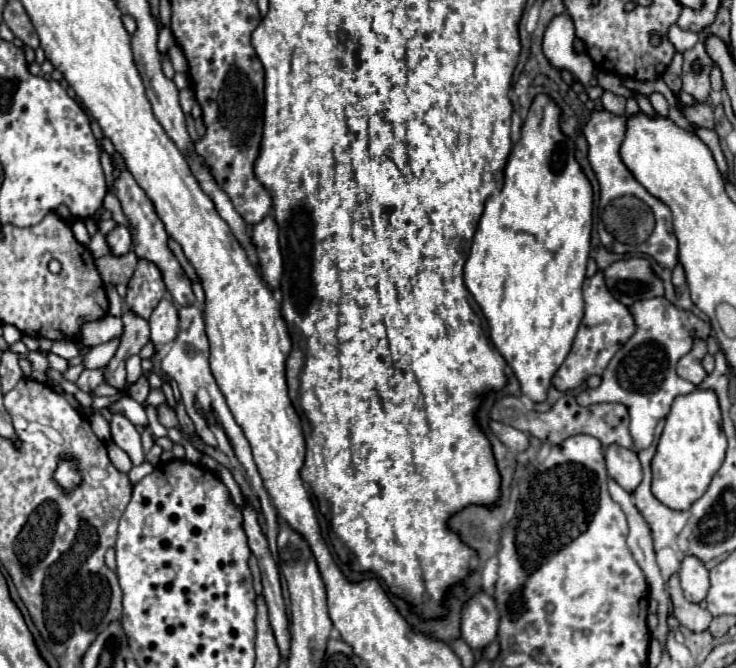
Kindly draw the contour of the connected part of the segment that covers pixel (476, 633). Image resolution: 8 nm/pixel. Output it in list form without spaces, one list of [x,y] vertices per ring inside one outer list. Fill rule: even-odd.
[[[476,594],[462,610],[462,638],[472,650],[484,650],[498,634],[498,608],[490,594]]]

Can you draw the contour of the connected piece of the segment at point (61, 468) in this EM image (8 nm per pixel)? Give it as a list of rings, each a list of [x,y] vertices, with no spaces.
[[[60,460],[54,478],[56,478],[56,482],[58,482],[62,488],[66,488],[66,490],[72,490],[74,486],[80,484],[80,474],[76,472],[74,462],[70,462],[70,460]]]

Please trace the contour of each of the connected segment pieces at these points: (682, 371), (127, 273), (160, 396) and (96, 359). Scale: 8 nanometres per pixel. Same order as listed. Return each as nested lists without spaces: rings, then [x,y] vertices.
[[[696,338],[694,348],[686,356],[682,356],[680,362],[678,362],[678,368],[676,368],[678,376],[698,386],[706,378],[706,372],[702,368],[702,358],[704,356],[706,356],[706,344],[700,338]]]
[[[128,252],[126,256],[118,256],[118,258],[102,256],[96,258],[94,262],[104,284],[128,284],[138,264],[138,258],[134,252]]]
[[[150,388],[150,394],[148,394],[148,398],[146,398],[146,402],[144,402],[142,406],[144,406],[144,408],[146,408],[146,406],[154,406],[154,408],[158,408],[158,406],[164,404],[164,402],[166,402],[166,396],[164,396],[162,388],[156,388],[156,390]]]
[[[114,338],[114,340],[110,340],[110,342],[104,342],[104,344],[100,344],[100,346],[94,346],[94,348],[86,354],[84,366],[86,366],[86,368],[98,368],[98,366],[108,364],[108,362],[112,360],[118,344],[120,344],[120,338]]]

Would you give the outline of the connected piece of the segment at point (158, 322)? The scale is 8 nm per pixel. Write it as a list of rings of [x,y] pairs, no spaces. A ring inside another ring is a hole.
[[[162,300],[150,316],[150,340],[154,348],[160,350],[166,342],[174,340],[178,334],[178,312],[170,300]]]

